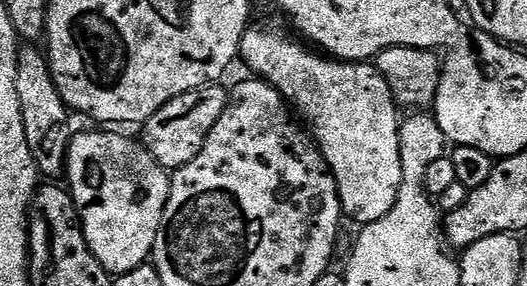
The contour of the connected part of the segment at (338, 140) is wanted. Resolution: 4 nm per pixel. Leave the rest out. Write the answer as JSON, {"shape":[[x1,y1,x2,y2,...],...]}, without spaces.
{"shape":[[251,25,242,38,241,61,246,61,251,75,257,76,269,86,275,86,304,119,334,174,343,215,357,224,380,220,380,216,388,216,392,204,396,204,402,183,402,157,398,139,400,107,394,100,390,85,386,83,386,75,370,62,339,62,336,58,315,52,309,45,294,38,289,38,282,26]]}

